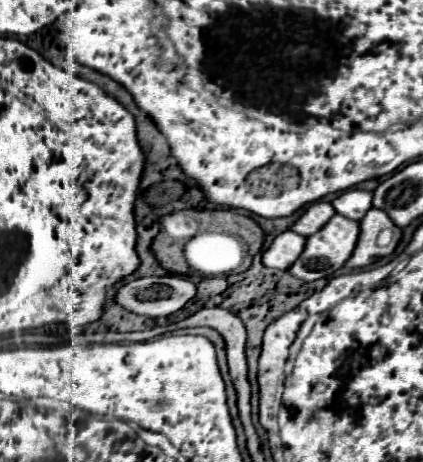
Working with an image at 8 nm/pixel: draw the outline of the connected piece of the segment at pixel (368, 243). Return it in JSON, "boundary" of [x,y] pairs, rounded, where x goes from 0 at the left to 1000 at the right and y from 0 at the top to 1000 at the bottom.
{"boundary":[[[875,452],[851,478],[851,513],[832,556],[813,569],[823,582],[861,582],[889,569],[894,561],[922,552],[950,500],[927,483],[927,474],[903,452]]]}

